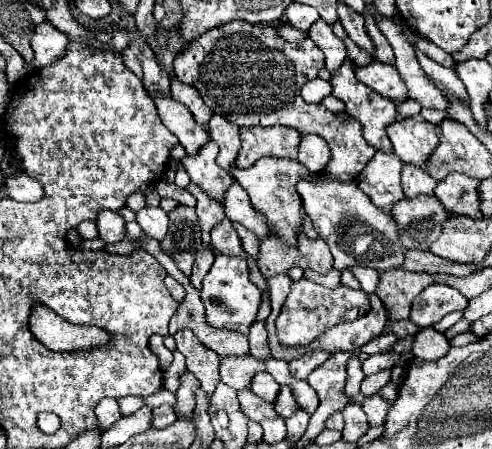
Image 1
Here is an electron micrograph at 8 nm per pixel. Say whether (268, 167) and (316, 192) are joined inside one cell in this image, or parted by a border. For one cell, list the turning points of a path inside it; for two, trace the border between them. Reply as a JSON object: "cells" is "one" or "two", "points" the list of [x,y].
{"cells":"two","points":[[305,215],[304,204],[302,203],[300,194],[297,192],[297,186],[300,181],[316,182],[319,178],[319,173]]}

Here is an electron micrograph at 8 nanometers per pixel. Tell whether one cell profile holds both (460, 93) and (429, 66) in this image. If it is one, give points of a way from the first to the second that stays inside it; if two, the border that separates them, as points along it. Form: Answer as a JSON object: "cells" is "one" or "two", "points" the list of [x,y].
{"cells":"one","points":[[446,77]]}

